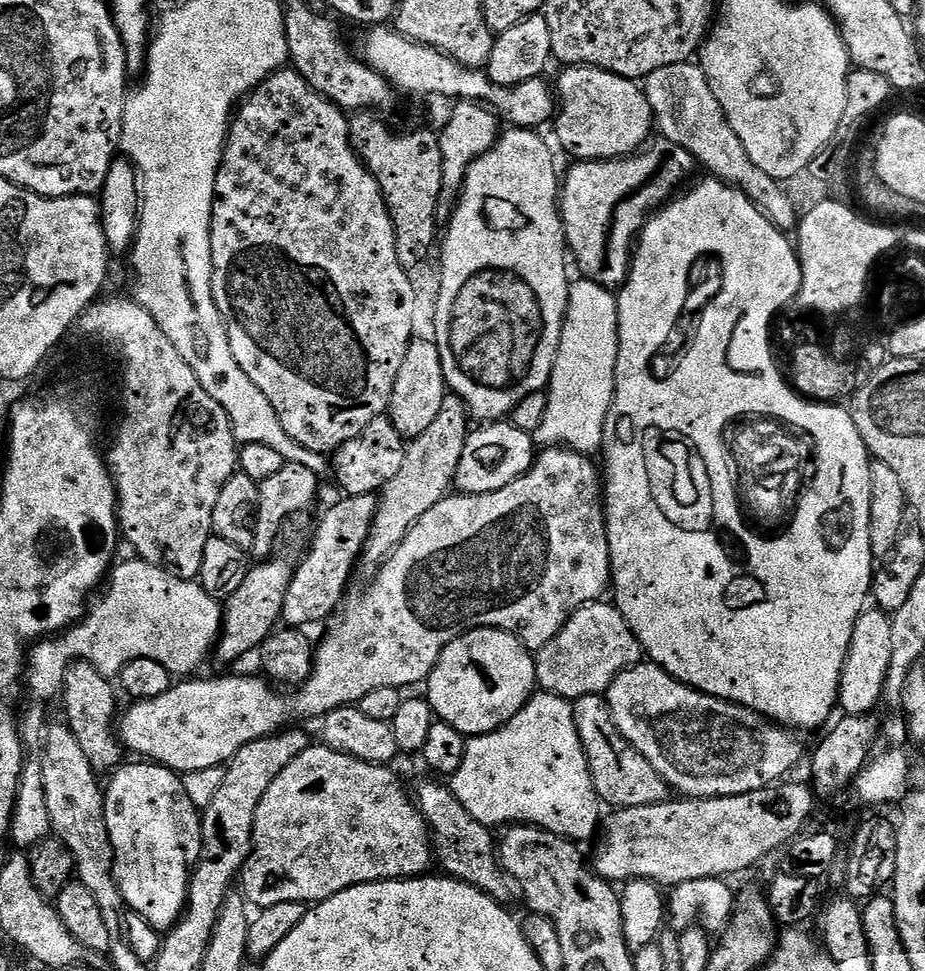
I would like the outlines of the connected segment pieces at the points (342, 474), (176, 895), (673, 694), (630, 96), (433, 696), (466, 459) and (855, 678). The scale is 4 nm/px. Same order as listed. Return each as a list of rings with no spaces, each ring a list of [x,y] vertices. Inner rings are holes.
[[[387,415],[374,418],[362,434],[350,438],[342,447],[336,449],[330,460],[330,468],[336,471],[336,480],[340,488],[349,497],[372,496],[379,493],[402,470],[406,440],[398,434],[398,430],[392,425]]]
[[[155,762],[136,763],[115,769],[104,792],[104,821],[114,853],[112,877],[125,905],[164,934],[175,929],[188,907],[190,873],[206,848],[204,826],[177,773]]]
[[[641,662],[635,664],[633,668],[627,668],[622,674],[618,674],[618,678],[608,687],[606,701],[612,720],[616,724],[616,729],[624,736],[625,742],[636,748],[638,754],[646,758],[646,762],[650,762],[652,769],[667,781],[673,791],[678,790],[679,792],[677,793],[686,798],[710,800],[713,796],[741,796],[751,792],[763,792],[769,786],[772,786],[775,780],[781,779],[780,781],[783,781],[785,779],[783,776],[800,760],[800,744],[792,737],[795,735],[789,734],[783,727],[752,711],[750,708],[744,708],[742,705],[734,704],[728,700],[720,700],[716,696],[708,696],[705,692],[698,691],[697,688],[691,688],[689,684],[675,680],[659,664]]]
[[[568,66],[563,71],[560,81],[554,84],[558,93],[554,125],[561,146],[573,152],[577,161],[619,160],[639,153],[652,128],[654,132],[654,117],[647,91],[637,81],[601,68]]]
[[[476,628],[465,636],[459,636],[442,650],[440,661],[434,666],[426,681],[426,699],[433,713],[443,723],[454,726],[464,737],[488,735],[498,731],[523,710],[537,691],[536,661],[533,653],[525,648],[513,632],[504,632],[500,628]]]
[[[488,422],[480,429],[469,431],[466,450],[462,450],[462,462],[458,462],[455,487],[465,496],[490,494],[510,486],[518,477],[524,476],[534,463],[533,433],[518,430],[510,422]]]
[[[865,610],[856,619],[856,629],[852,635],[852,645],[848,648],[848,658],[840,679],[839,707],[848,714],[872,714],[884,700],[884,683],[890,670],[890,638],[892,621],[879,610]]]

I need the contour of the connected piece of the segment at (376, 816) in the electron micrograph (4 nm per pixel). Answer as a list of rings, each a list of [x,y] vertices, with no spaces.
[[[310,746],[262,794],[254,818],[252,855],[242,869],[243,895],[257,909],[279,903],[315,906],[347,888],[379,880],[410,880],[423,876],[434,864],[434,840],[425,820],[404,784],[383,764],[371,764],[336,752],[327,746]]]

